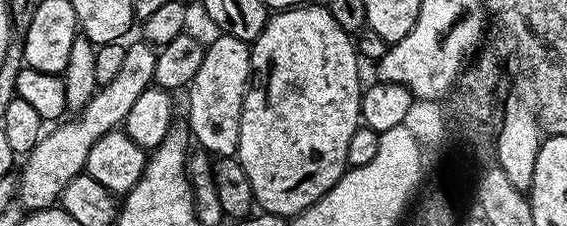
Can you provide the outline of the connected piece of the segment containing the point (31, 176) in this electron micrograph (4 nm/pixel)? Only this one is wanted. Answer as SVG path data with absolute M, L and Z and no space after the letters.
M146 42L126 45L125 62L121 62L121 70L117 70L117 78L113 82L102 85L95 97L82 109L76 120L64 119L56 123L55 128L46 133L33 151L26 153L27 165L23 173L17 176L17 200L24 204L24 209L50 208L62 197L63 191L73 178L87 167L89 150L93 150L93 142L105 134L116 131L126 121L133 102L141 98L141 94L152 87L155 79L155 67L159 52Z

